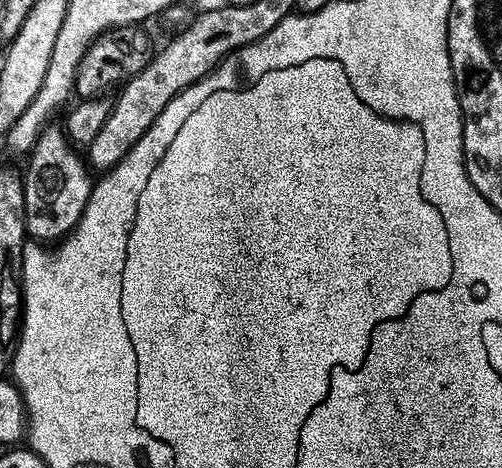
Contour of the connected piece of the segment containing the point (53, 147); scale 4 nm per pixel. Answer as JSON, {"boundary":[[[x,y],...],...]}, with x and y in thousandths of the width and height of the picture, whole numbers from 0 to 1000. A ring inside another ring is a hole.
{"boundary":[[[96,271],[64,321],[62,353],[50,365],[46,387],[54,502],[86,526],[116,524],[157,485],[185,408],[175,344],[163,331],[155,333],[159,327],[137,301],[131,280],[110,271]]]}

